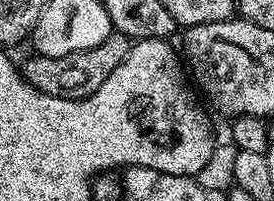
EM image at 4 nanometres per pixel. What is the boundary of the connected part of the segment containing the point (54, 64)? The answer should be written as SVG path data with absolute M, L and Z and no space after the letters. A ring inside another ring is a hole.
M112 30L109 38L101 42L101 46L93 46L89 50L81 50L64 56L31 54L31 57L21 64L21 71L29 82L29 86L45 94L66 100L84 100L85 97L95 93L97 86L101 86L101 82L105 82L105 78L109 78L109 74L113 74L113 70L117 70L121 62L125 62L132 43L130 36Z

